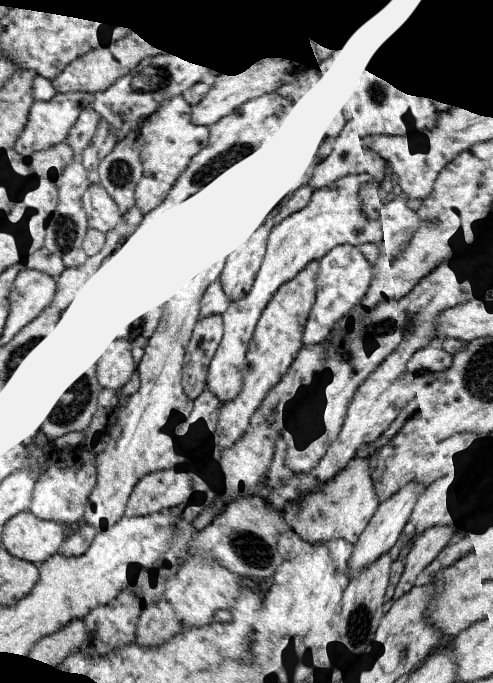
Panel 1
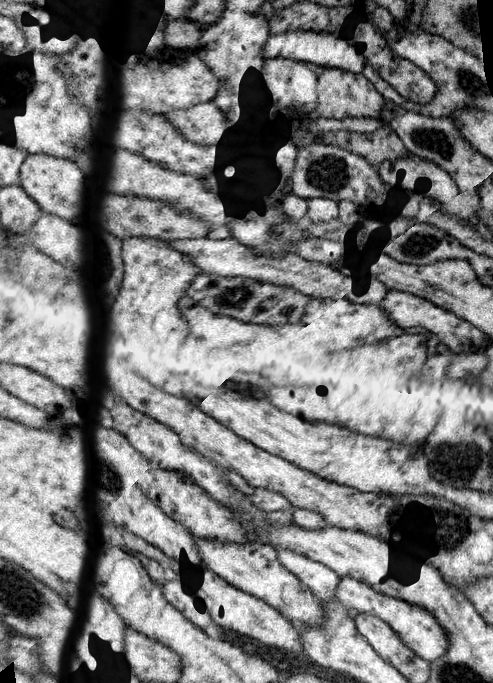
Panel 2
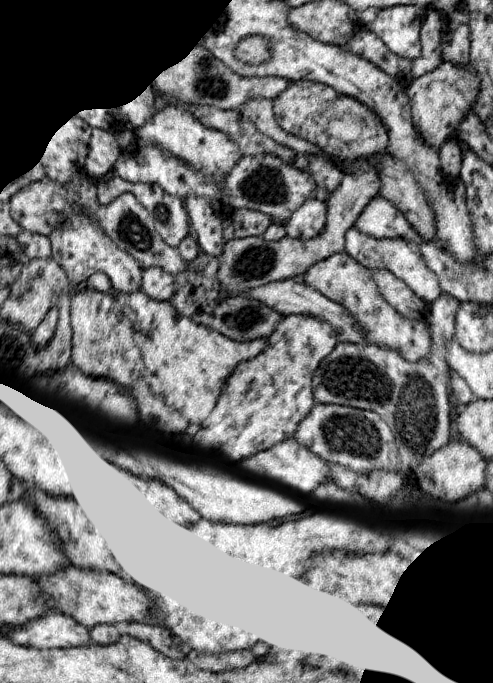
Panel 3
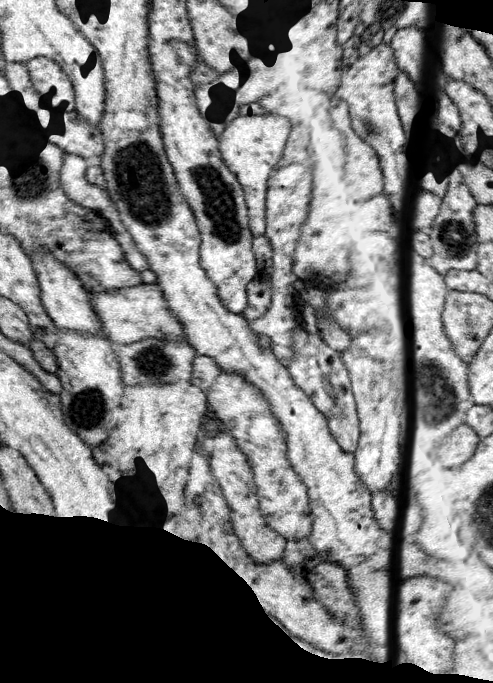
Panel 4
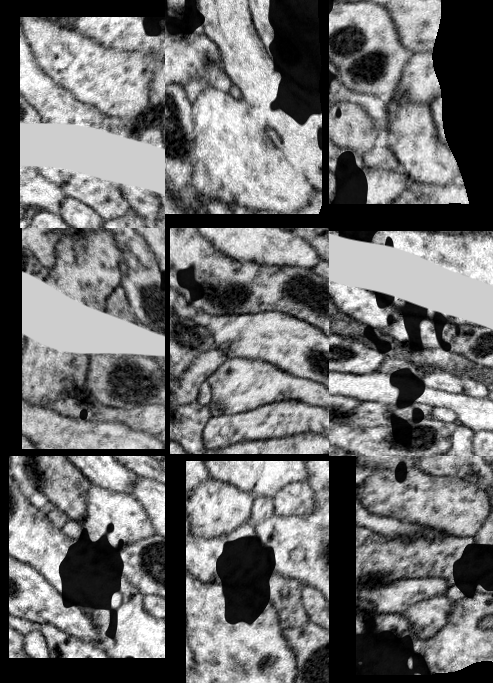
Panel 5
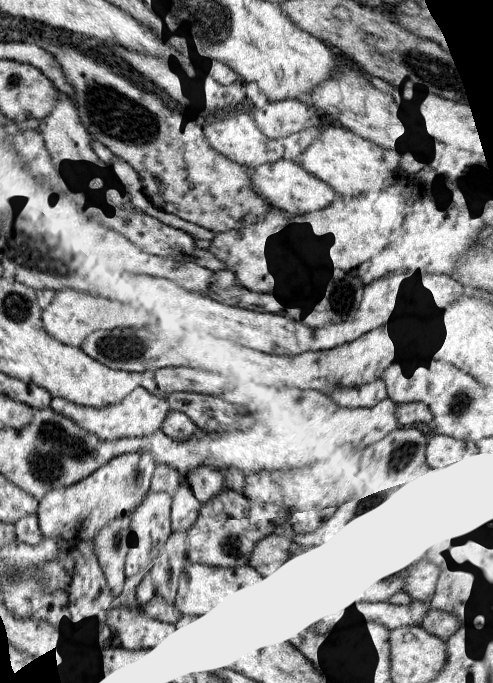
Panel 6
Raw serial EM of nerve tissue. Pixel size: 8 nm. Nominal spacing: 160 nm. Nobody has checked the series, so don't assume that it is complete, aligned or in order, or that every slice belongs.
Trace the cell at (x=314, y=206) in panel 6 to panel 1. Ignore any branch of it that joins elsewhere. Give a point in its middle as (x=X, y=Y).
(x=383, y=530)

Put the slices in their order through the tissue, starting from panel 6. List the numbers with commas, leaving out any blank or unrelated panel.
6, 1, 4, 5, 2, 3

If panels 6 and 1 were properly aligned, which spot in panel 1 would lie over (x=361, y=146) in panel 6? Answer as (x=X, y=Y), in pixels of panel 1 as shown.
(x=360, y=645)

